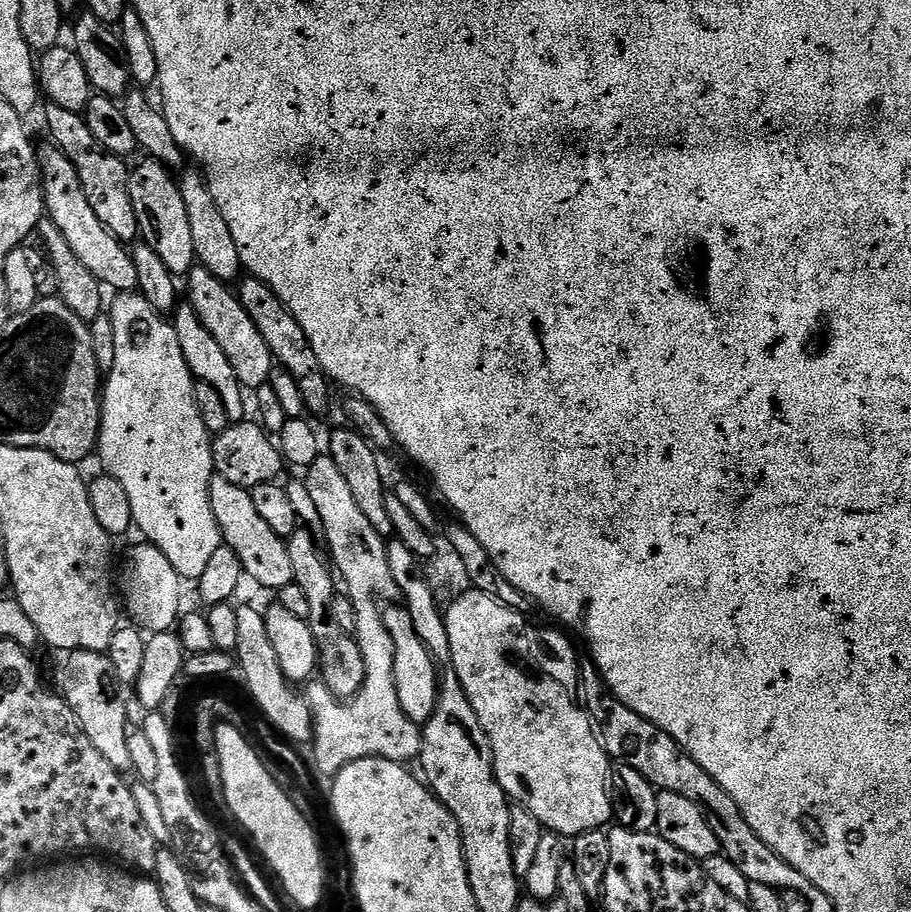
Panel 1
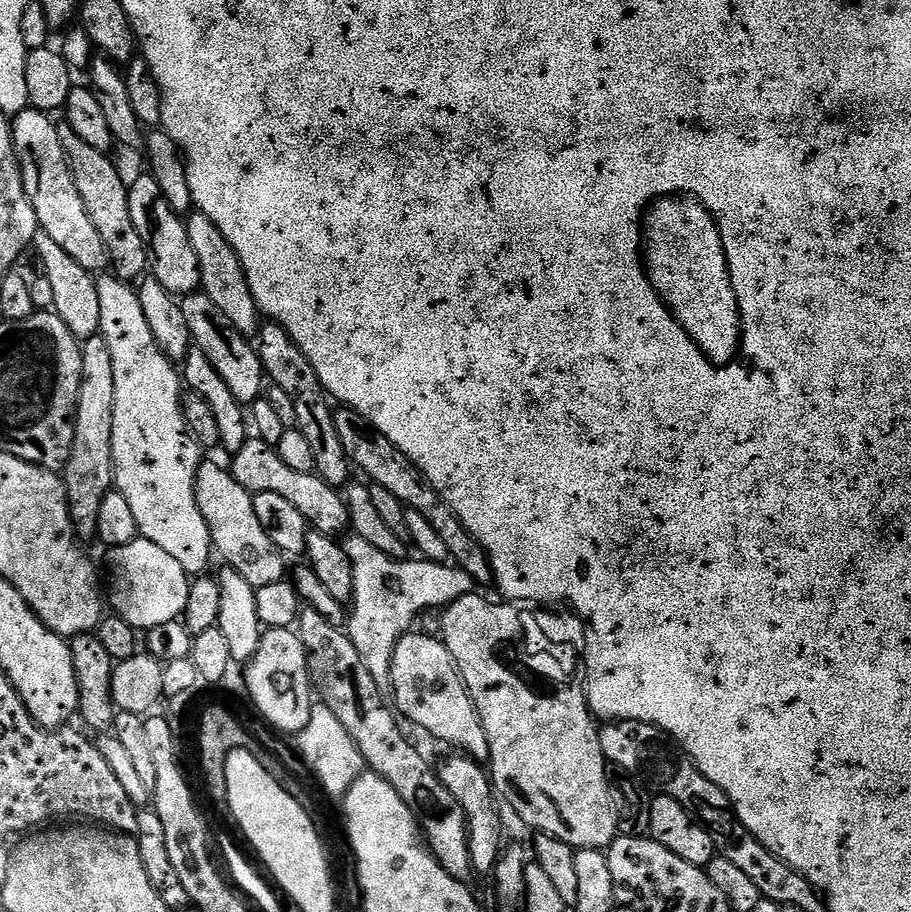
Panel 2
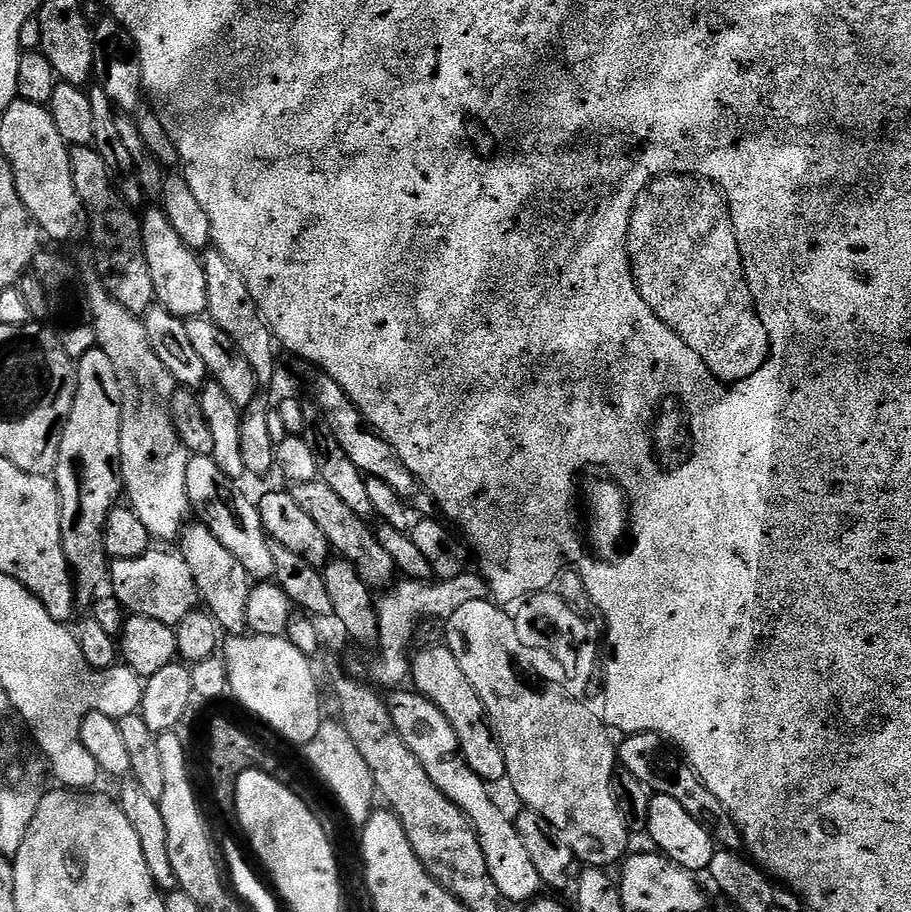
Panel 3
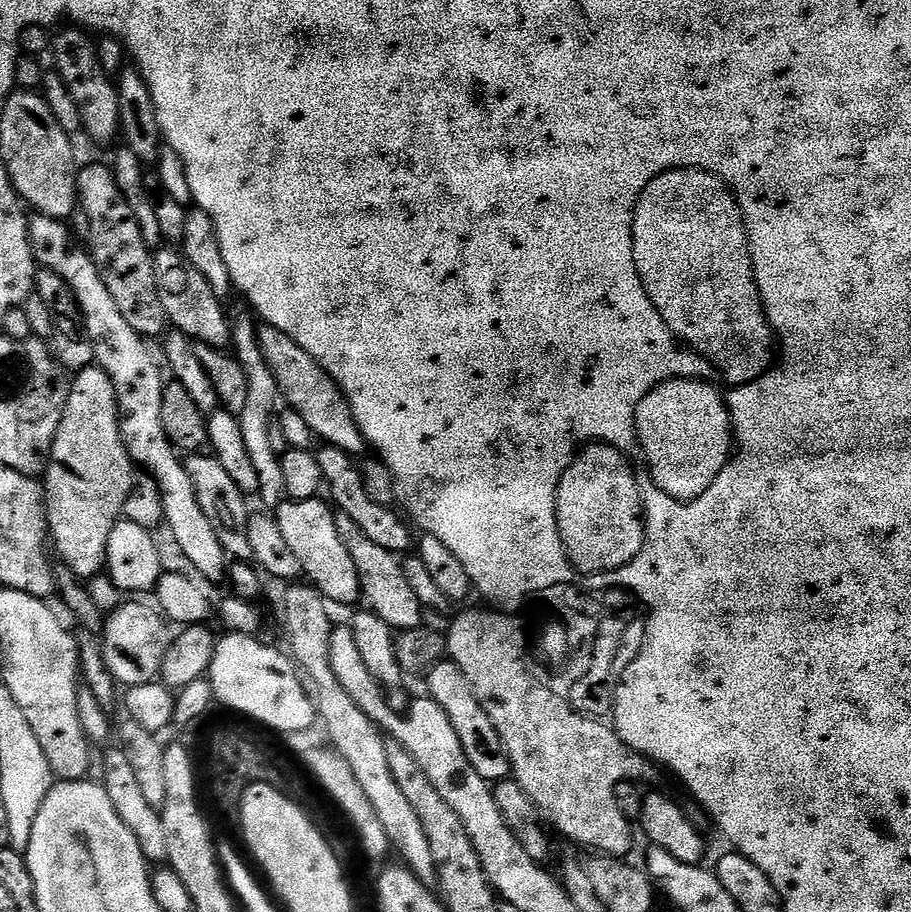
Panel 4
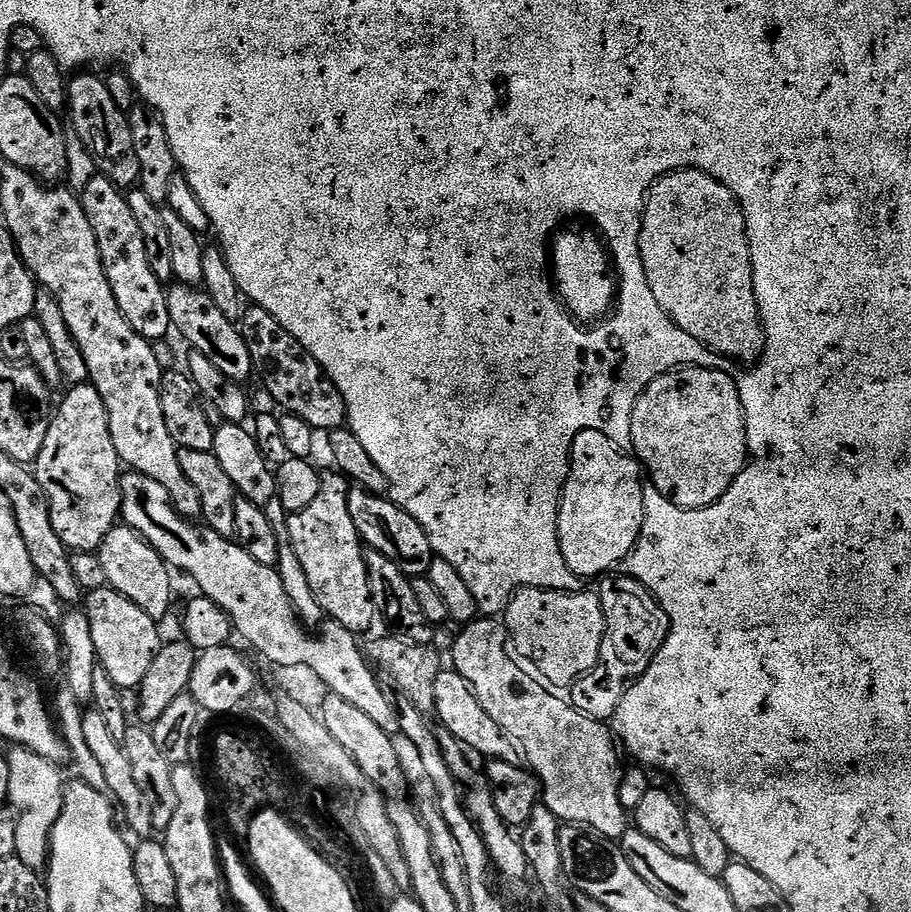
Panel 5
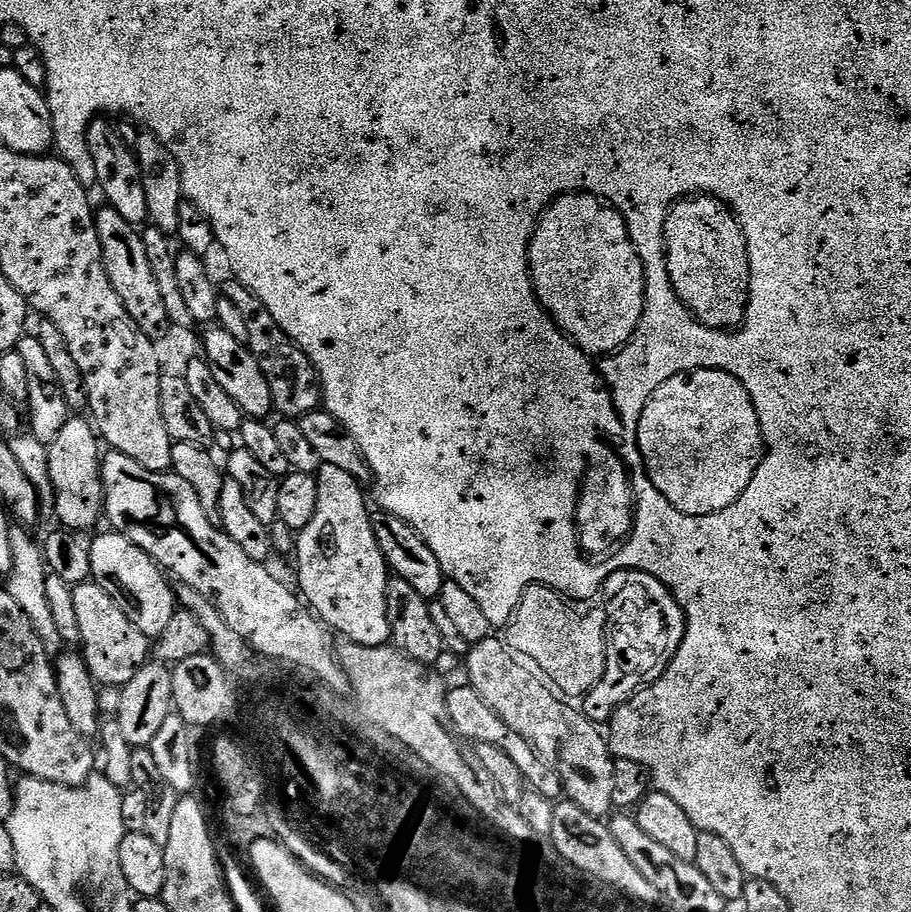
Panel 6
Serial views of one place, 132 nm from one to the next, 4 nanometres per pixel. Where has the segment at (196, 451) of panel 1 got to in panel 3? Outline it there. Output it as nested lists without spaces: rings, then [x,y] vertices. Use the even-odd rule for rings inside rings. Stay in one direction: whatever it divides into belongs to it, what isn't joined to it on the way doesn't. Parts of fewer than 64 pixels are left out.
[[[87,254],[78,260],[78,276],[84,286],[84,298],[86,308],[92,311],[91,327],[96,330],[96,343],[106,354],[110,354],[110,362],[120,371],[121,377],[130,379],[136,383],[140,393],[129,399],[124,405],[124,417],[120,427],[120,479],[123,491],[126,493],[127,503],[133,512],[142,518],[142,526],[146,526],[149,537],[160,540],[175,541],[186,527],[186,521],[190,516],[188,507],[188,495],[186,494],[186,466],[188,465],[189,451],[178,438],[174,430],[172,415],[168,409],[168,399],[174,388],[174,381],[168,375],[166,366],[158,362],[154,350],[148,341],[148,335],[144,329],[143,319],[137,313],[131,312],[126,306],[118,303],[106,290],[102,278],[96,269],[95,255]]]

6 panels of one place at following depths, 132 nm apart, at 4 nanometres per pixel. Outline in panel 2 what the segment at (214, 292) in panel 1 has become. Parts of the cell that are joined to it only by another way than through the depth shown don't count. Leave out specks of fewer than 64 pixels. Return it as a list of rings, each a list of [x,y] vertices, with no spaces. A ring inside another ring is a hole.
[[[203,290],[188,293],[180,300],[182,315],[186,318],[186,326],[190,326],[193,345],[206,358],[210,358],[210,366],[218,370],[218,375],[226,386],[230,386],[230,394],[238,398],[238,402],[250,406],[254,401],[261,399],[266,388],[264,367],[260,361],[260,353],[250,345],[249,337],[242,335],[229,320],[220,313],[218,306],[210,302],[210,298]]]

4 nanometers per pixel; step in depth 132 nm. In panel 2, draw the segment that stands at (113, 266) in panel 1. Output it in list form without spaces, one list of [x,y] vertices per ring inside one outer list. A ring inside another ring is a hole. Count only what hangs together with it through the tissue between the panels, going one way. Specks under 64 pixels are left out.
[[[31,106],[12,120],[12,141],[20,160],[24,189],[34,206],[39,231],[50,234],[50,238],[54,238],[54,242],[58,242],[58,246],[62,246],[62,250],[78,262],[78,266],[87,272],[100,274],[110,264],[108,247],[102,234],[98,234],[98,229],[94,227],[94,222],[90,222],[90,214],[86,214],[82,194],[78,194],[78,186],[74,186],[68,159],[62,150],[60,129],[55,123],[52,125],[52,120],[49,113],[39,112]]]

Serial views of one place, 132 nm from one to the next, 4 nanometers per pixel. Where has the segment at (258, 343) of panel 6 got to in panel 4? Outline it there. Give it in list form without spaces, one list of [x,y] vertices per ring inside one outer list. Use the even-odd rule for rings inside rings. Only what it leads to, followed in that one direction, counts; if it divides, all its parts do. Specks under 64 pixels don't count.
[[[261,323],[256,337],[262,358],[266,358],[266,366],[272,371],[277,393],[282,397],[283,403],[302,414],[306,426],[310,426],[317,441],[324,440],[320,442],[342,450],[353,458],[359,457],[359,452],[366,448],[366,441],[341,388],[324,373],[318,362],[314,362],[314,358],[310,358],[310,354],[306,354],[306,350],[302,350],[302,346],[294,342],[294,338],[282,334],[282,330]]]

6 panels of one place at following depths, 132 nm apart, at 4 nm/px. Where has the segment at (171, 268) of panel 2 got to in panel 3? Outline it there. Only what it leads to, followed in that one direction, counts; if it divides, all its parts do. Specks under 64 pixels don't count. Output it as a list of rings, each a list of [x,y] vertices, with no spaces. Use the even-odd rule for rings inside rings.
[[[145,207],[140,216],[140,233],[142,246],[146,254],[146,266],[150,266],[150,278],[154,278],[154,290],[159,307],[170,310],[170,314],[187,318],[203,316],[208,311],[206,298],[206,274],[197,249],[186,246],[174,226],[170,226],[170,218],[166,218],[163,207]]]

